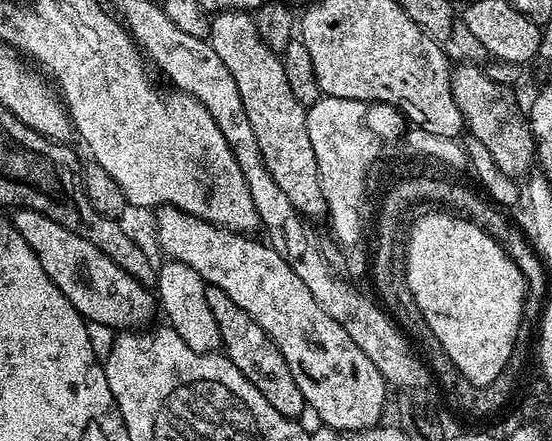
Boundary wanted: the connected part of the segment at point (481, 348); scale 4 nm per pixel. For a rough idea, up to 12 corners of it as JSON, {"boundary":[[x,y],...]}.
{"boundary":[[419,215],[405,279],[473,386],[507,364],[525,278],[483,228]]}

